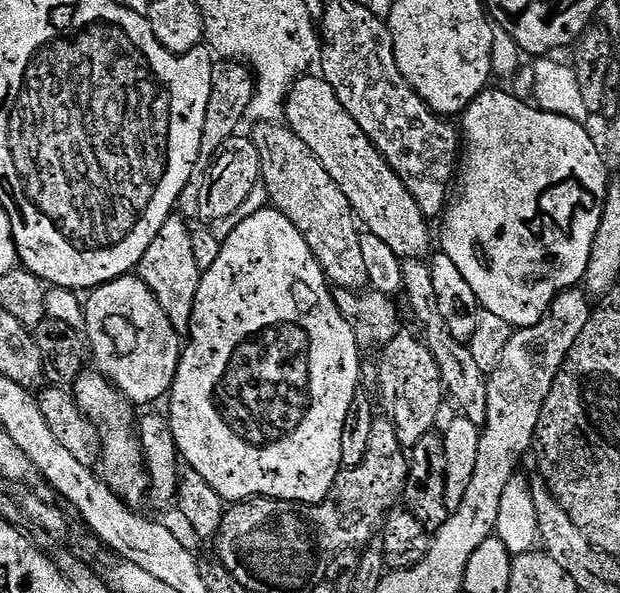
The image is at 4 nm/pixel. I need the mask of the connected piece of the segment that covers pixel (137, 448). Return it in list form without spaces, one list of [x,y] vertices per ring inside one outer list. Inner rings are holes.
[[[98,370],[83,371],[73,385],[73,395],[79,408],[99,430],[103,468],[101,478],[128,508],[142,509],[143,500],[145,504],[149,496],[149,473],[143,458],[143,448],[138,439],[133,438],[137,428],[136,409]]]

